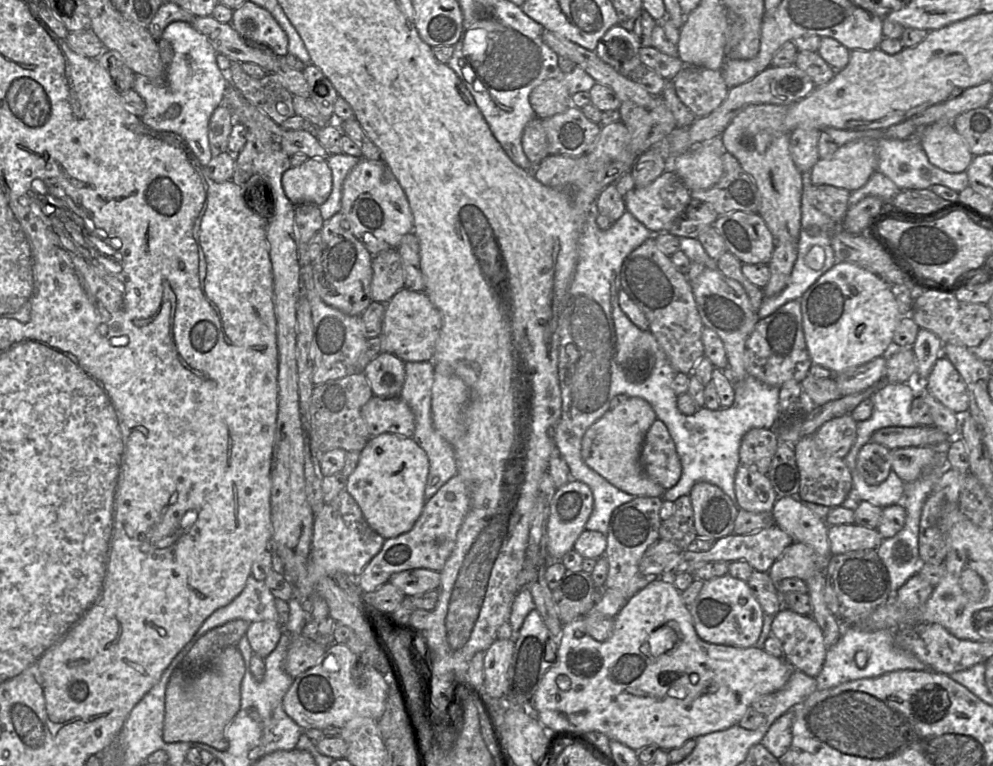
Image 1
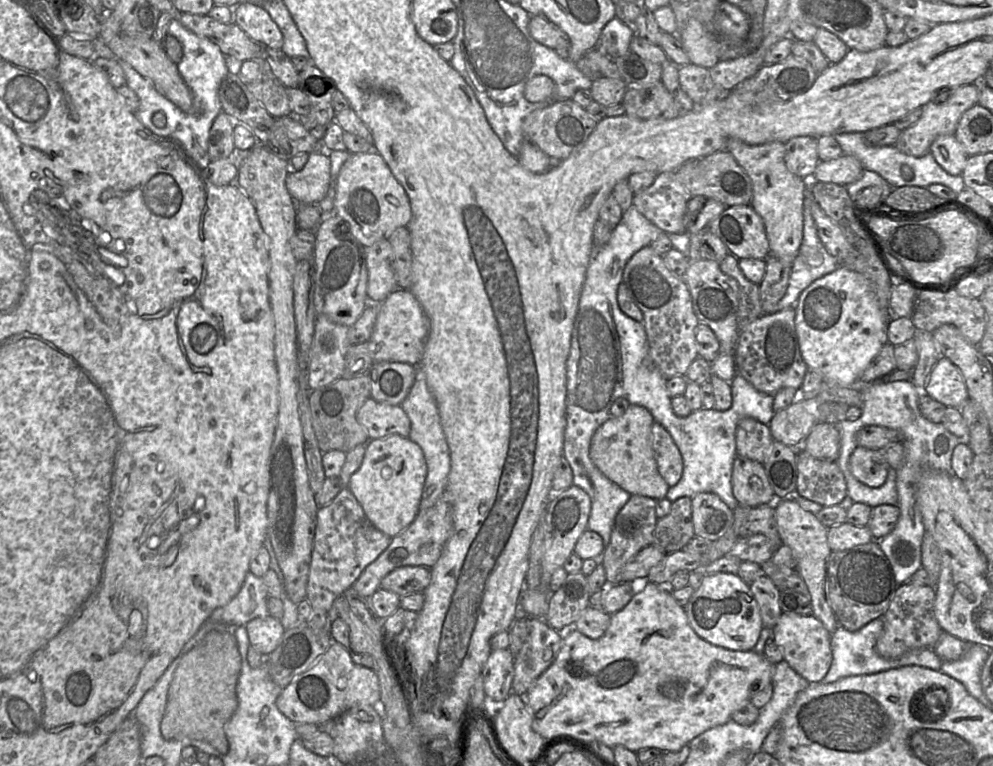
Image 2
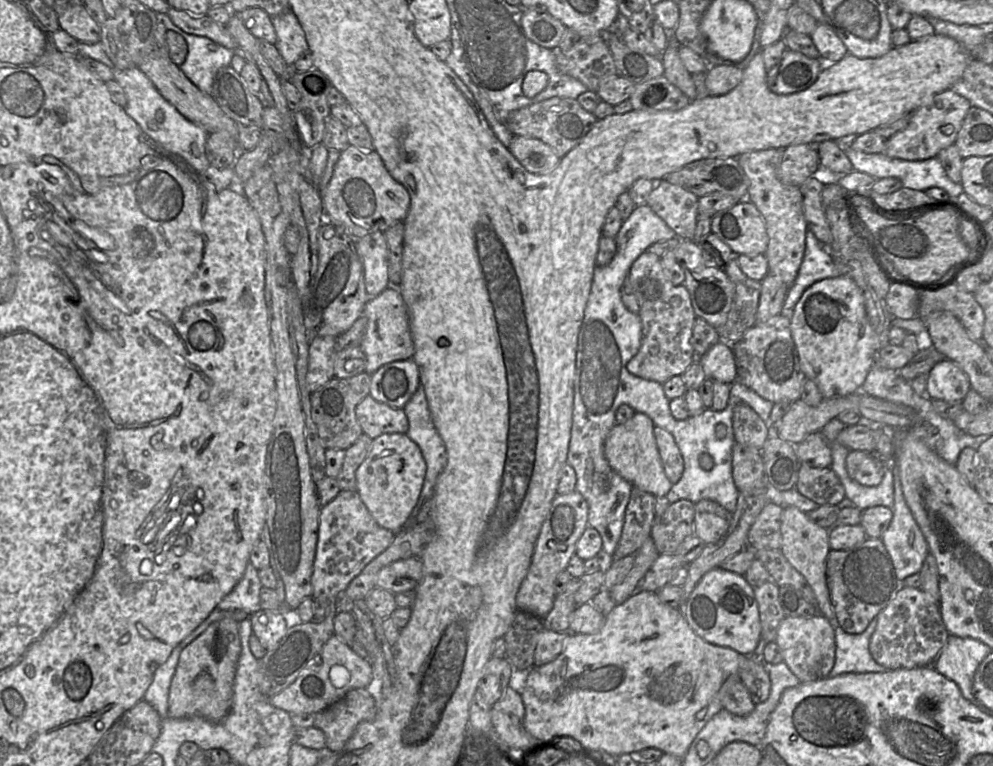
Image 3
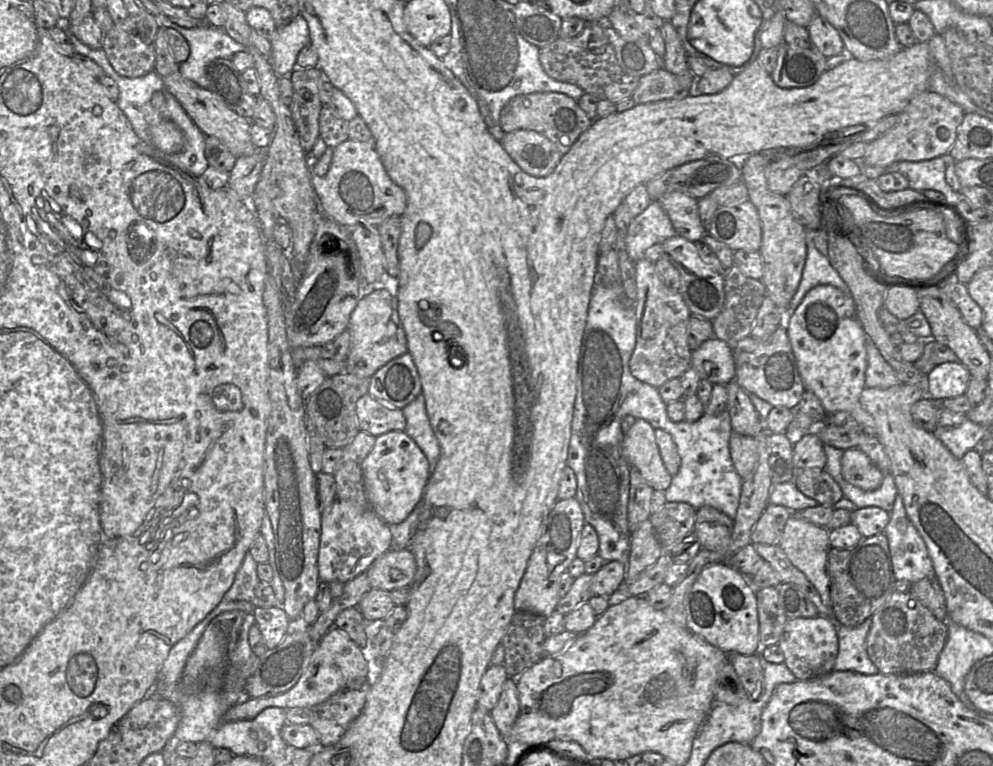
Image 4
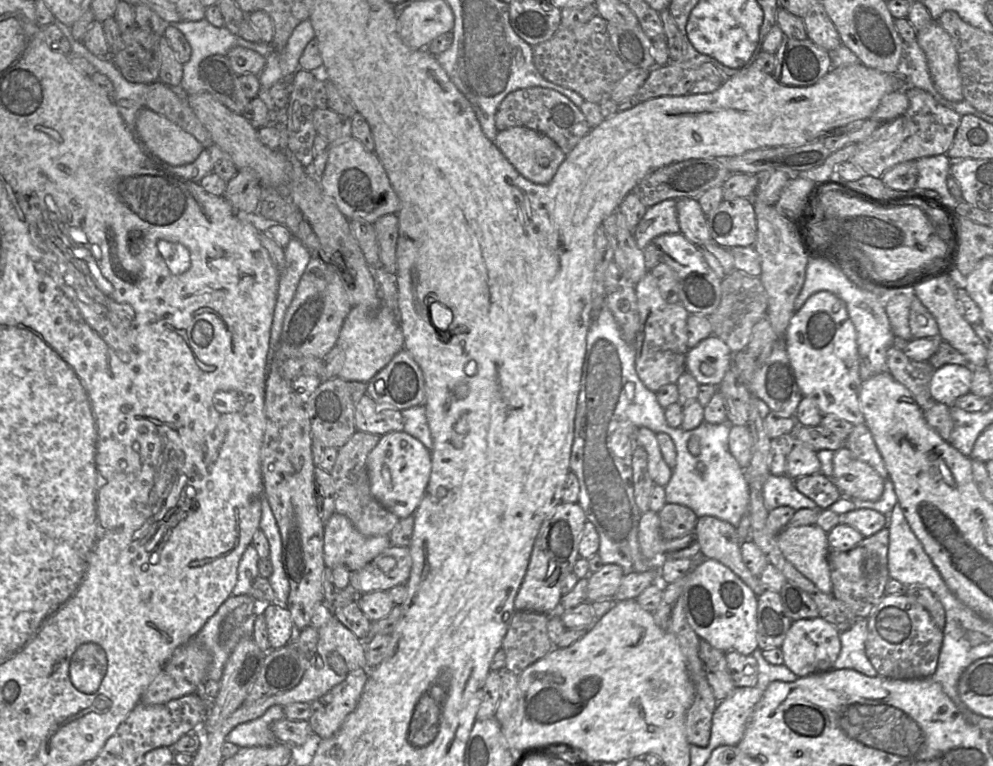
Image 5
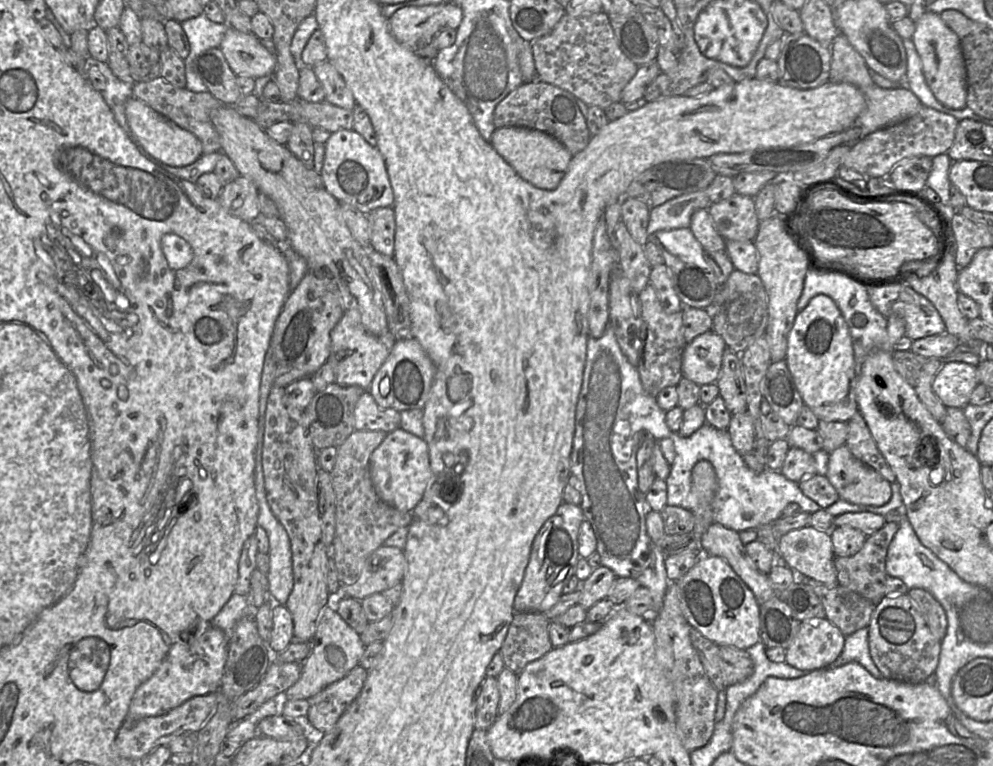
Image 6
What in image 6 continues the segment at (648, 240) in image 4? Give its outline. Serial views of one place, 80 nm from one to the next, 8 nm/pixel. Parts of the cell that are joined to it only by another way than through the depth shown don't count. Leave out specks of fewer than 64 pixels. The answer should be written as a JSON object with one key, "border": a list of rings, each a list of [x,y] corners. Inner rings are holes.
{"border":[[[706,190],[684,194],[668,200],[650,210],[647,233],[651,237],[658,231],[689,228],[692,215],[711,205]]]}

